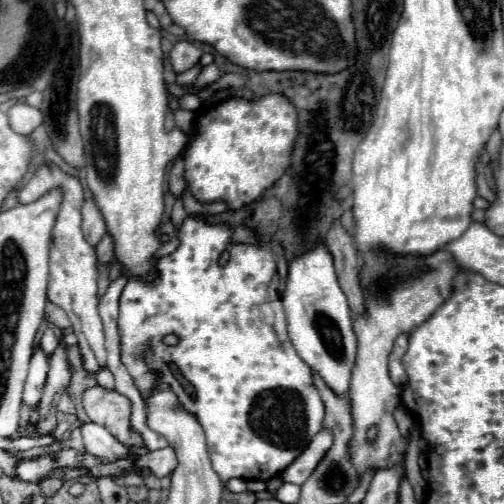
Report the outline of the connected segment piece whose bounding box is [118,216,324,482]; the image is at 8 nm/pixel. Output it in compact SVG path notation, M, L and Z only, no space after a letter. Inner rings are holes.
M186 216L178 226L178 248L156 262L156 278L128 280L120 294L120 360L144 400L162 382L172 388L184 410L196 416L206 434L212 468L222 482L230 478L268 482L292 464L322 428L324 404L314 388L310 366L296 354L292 360L272 324L260 322L260 306L268 298L266 288L276 272L274 254L254 244L234 244L232 232L234 228L226 222L210 224L204 218ZM224 250L230 252L230 260L222 266L218 258ZM172 332L180 336L180 342L166 346L162 338Z

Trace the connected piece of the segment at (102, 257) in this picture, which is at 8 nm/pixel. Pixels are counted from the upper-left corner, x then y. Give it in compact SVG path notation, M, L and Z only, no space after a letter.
M110 234L102 236L102 240L96 246L96 252L98 252L98 264L114 260L114 244L112 244L112 236Z

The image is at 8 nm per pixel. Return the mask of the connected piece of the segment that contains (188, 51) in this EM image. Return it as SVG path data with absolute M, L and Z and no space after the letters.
M188 40L176 42L170 50L170 62L172 62L172 68L176 74L190 70L194 64L198 64L200 56L202 56L202 50Z

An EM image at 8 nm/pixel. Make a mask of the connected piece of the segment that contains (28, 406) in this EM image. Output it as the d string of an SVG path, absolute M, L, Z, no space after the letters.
M36 346L32 360L30 360L26 386L24 386L24 406L22 406L22 412L20 412L20 424L22 426L28 424L32 408L36 408L38 402L40 402L42 388L46 384L46 374L48 374L48 354L40 346Z

